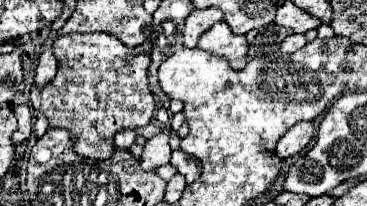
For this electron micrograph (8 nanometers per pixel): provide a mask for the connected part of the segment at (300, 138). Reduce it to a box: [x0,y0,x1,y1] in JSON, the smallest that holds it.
[275,122,315,158]

